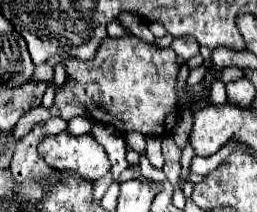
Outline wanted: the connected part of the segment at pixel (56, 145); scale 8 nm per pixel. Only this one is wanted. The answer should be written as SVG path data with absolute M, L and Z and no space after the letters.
M67 131L45 135L39 143L39 155L49 167L57 171L69 169L93 181L103 177L111 169L105 149L95 141L91 133L79 137Z

